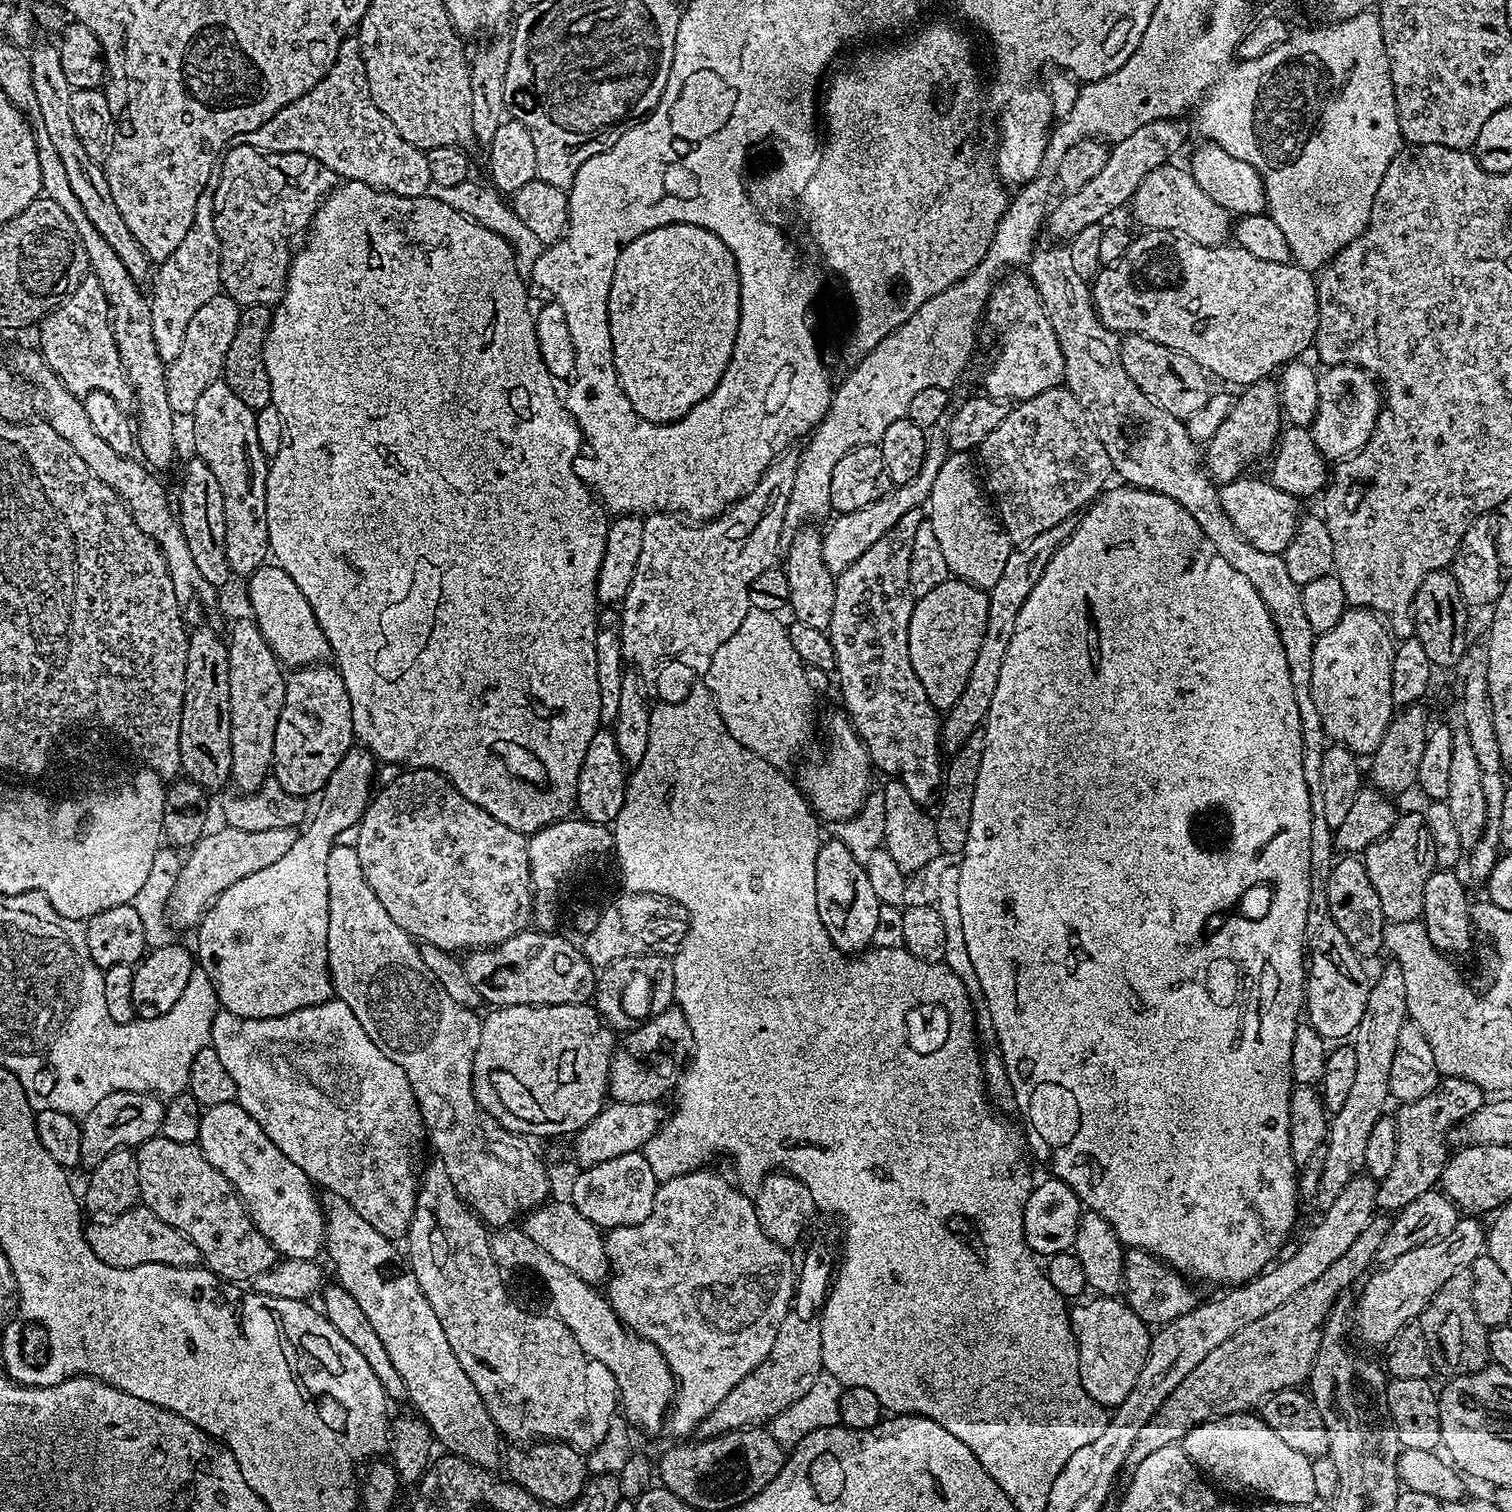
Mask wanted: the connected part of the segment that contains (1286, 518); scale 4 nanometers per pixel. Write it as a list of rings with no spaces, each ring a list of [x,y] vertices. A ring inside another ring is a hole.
[[[1245,474],[1229,484],[1220,484],[1219,490],[1226,518],[1234,522],[1238,534],[1242,534],[1242,538],[1246,538],[1250,546],[1266,550],[1266,554],[1284,553],[1302,519],[1301,501],[1297,497],[1286,494],[1286,490],[1278,490],[1267,479],[1255,480],[1252,474]]]

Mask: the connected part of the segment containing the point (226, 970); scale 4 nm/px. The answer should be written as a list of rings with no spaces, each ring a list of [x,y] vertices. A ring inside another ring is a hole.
[[[303,846],[286,851],[278,862],[257,870],[242,882],[234,882],[209,906],[194,929],[196,948],[194,960],[199,971],[205,972],[216,991],[219,1007],[225,1012],[261,1020],[290,1014],[310,1006],[323,1004],[330,996],[330,980],[326,975],[326,922],[328,899],[323,884],[308,886],[300,880],[308,852]]]

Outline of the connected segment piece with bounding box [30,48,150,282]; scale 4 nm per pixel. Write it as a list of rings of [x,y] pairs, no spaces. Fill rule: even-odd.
[[[36,48],[30,52],[30,65],[32,72],[32,86],[34,92],[34,111],[36,111],[36,126],[34,125],[35,143],[41,149],[52,152],[62,166],[62,174],[66,174],[66,186],[70,194],[78,202],[84,219],[90,227],[110,245],[112,252],[127,271],[133,281],[140,282],[144,275],[149,275],[150,261],[140,249],[140,244],[126,230],[126,222],[118,214],[115,202],[102,183],[101,177],[96,176],[88,169],[89,157],[78,142],[78,134],[74,134],[74,124],[70,122],[70,108],[68,103],[72,97],[73,89],[68,87],[66,74],[60,65],[60,57],[55,51],[48,48]]]

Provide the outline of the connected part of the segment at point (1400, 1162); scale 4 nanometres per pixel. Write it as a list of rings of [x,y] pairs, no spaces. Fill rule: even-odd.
[[[1445,1076],[1426,1098],[1409,1104],[1400,1104],[1394,1113],[1396,1121],[1396,1154],[1390,1174],[1379,1181],[1375,1207],[1384,1214],[1401,1212],[1414,1198],[1433,1191],[1441,1183],[1444,1165],[1448,1163],[1450,1147],[1448,1135],[1459,1129],[1464,1120],[1479,1110],[1486,1102],[1486,1093],[1474,1082]]]

